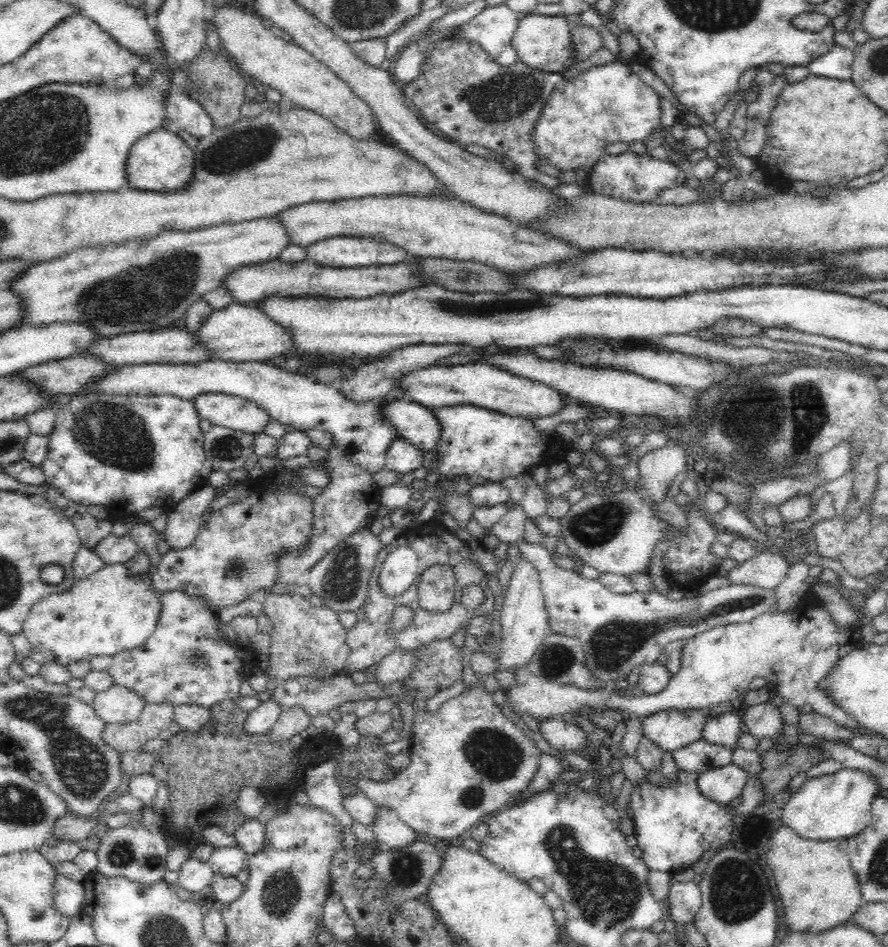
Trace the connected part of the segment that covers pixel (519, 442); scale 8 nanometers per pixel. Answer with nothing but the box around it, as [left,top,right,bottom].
[432,404,570,482]

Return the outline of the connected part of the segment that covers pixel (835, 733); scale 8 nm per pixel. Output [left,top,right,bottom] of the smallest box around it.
[797,711,856,741]

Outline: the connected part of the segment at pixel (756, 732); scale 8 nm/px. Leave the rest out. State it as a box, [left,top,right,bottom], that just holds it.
[743,702,784,742]

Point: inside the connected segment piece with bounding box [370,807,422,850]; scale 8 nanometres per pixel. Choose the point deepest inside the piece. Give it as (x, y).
(387, 827)

